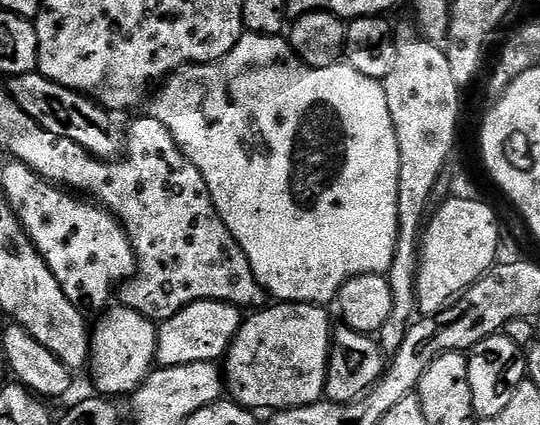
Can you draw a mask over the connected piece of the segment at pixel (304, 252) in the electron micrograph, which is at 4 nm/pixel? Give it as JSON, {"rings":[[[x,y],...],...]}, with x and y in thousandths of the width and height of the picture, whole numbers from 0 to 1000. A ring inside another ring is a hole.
{"rings":[[[456,78],[417,139],[404,148],[346,158],[320,174],[294,214],[296,235],[285,264],[289,287],[306,299],[335,362],[363,391],[381,426],[407,518],[433,567],[441,567],[448,595],[456,595],[470,652],[502,701],[506,694],[506,706],[607,718],[613,704],[617,711],[628,696],[641,661],[665,647],[717,642],[722,614],[730,614],[730,586],[737,567],[737,322],[730,313],[730,285],[722,285],[722,256],[715,249],[715,219],[706,188],[670,181],[670,172],[637,144],[604,162],[570,158],[541,122],[541,106],[531,89]]]}

